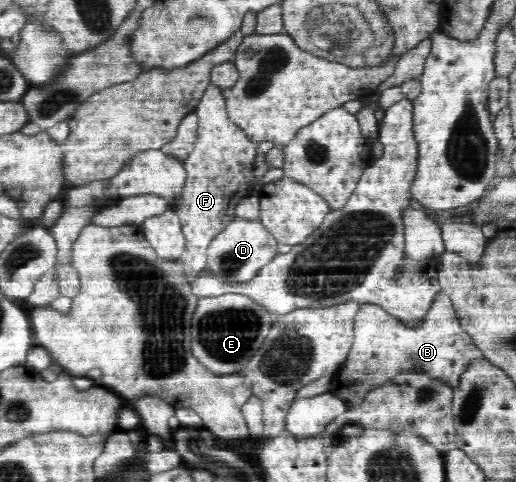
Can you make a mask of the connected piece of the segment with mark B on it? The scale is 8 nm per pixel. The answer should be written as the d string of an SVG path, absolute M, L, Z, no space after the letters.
M445 293L434 299L418 327L404 325L402 320L379 305L363 303L354 321L353 336L346 361L331 376L329 387L329 393L342 401L348 411L358 407L372 389L390 381L398 373L424 373L454 388L461 383L466 367L478 359L485 359L484 352L462 327L453 303Z

